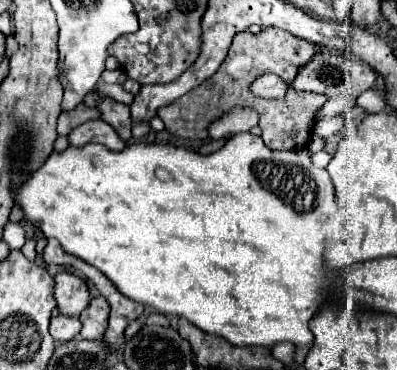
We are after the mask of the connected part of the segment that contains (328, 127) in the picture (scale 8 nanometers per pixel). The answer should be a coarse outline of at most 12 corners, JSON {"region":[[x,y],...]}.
{"region":[[325,117],[317,123],[319,137],[331,137],[343,129],[343,117]]}

